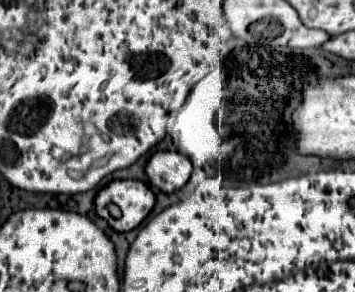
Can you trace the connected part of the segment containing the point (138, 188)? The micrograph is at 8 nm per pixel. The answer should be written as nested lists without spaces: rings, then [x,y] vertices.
[[[112,180],[94,198],[94,210],[116,232],[134,230],[154,208],[154,192],[140,180]]]

